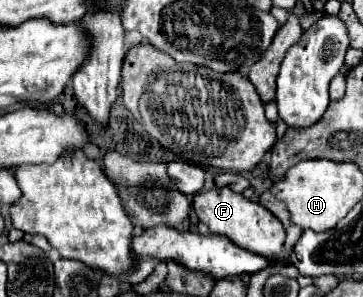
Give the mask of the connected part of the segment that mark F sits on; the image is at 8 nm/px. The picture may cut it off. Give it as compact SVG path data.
M213 187L209 191L201 191L199 195L193 197L193 209L199 221L205 223L211 233L223 235L233 243L237 243L239 247L257 251L257 255L265 255L267 259L277 259L277 255L285 245L287 233L283 223L275 215L271 215L271 211L261 207L261 203L245 199L243 195L231 191L229 187L223 187L223 189Z

